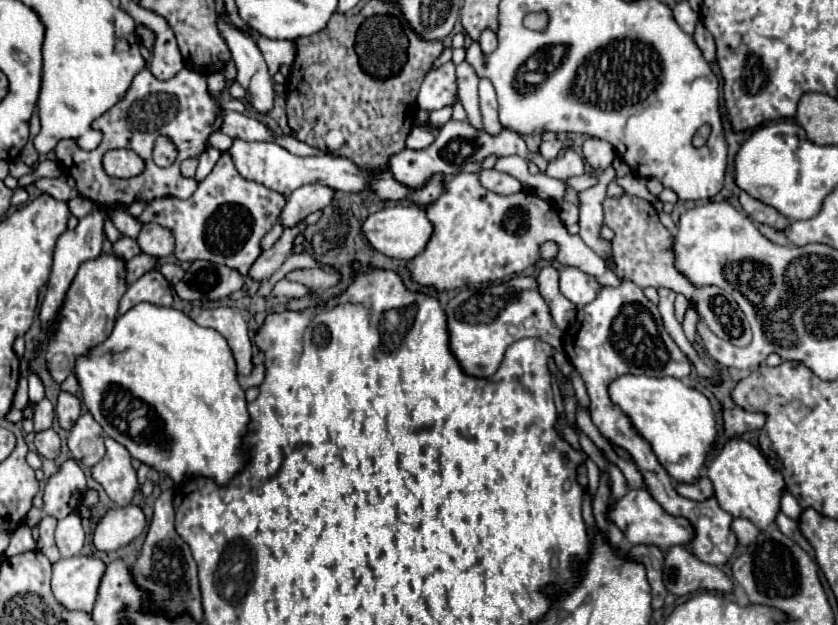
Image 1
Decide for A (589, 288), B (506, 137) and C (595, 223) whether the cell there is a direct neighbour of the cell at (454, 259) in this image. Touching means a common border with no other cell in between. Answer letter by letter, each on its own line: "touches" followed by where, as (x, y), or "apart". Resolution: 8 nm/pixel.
A: touches (584, 272)
B: touches (455, 174)
C: touches (595, 253)

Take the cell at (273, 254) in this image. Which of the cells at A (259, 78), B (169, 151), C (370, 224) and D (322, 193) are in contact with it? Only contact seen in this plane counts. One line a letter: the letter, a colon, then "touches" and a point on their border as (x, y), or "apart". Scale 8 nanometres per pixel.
A: apart
B: apart
C: apart
D: touches (294, 223)

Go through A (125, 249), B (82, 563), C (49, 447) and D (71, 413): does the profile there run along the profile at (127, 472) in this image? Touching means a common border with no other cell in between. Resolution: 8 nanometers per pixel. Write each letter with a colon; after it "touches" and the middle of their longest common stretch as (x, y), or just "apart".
A: apart
B: apart
C: apart
D: apart

